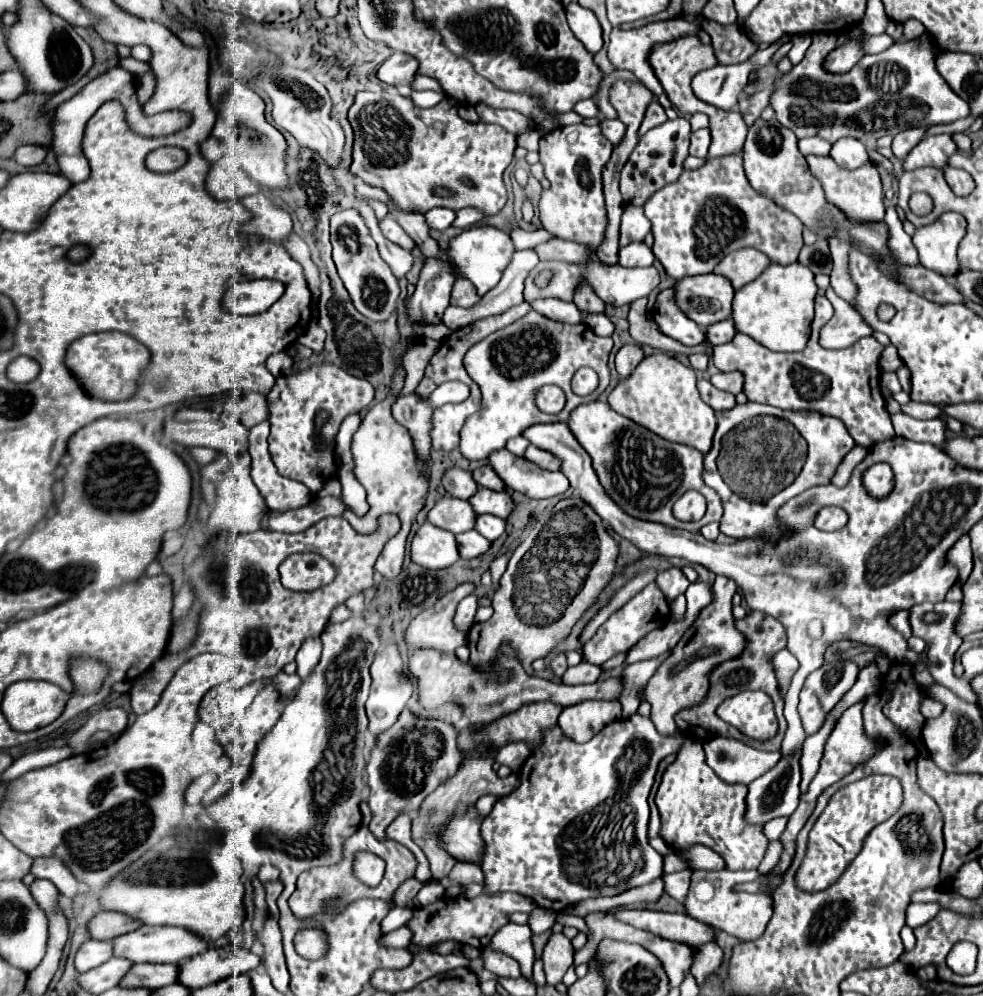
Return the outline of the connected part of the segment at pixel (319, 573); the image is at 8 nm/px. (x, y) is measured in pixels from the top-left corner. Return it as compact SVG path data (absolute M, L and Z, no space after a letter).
M298 553L298 555L290 555L280 565L280 575L284 587L298 591L312 591L322 585L328 585L334 579L336 571L320 555Z

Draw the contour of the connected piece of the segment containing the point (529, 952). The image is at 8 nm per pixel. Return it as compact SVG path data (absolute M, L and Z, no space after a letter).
M502 927L490 941L492 951L502 951L506 955L512 955L520 963L520 971L524 979L532 979L534 965L534 949L530 943L532 931L530 927Z

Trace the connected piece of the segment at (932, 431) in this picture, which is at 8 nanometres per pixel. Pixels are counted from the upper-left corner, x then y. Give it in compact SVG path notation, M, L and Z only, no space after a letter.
M894 413L890 415L892 425L896 435L910 439L910 441L922 441L922 443L932 443L936 447L942 447L946 435L946 425L942 419L930 419L930 421L918 421L912 419L904 413Z

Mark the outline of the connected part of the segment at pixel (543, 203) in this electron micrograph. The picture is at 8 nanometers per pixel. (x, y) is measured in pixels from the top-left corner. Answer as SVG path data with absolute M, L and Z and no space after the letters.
M584 123L554 129L540 139L540 149L538 149L540 163L544 165L544 175L550 181L550 189L542 191L538 209L540 209L540 221L550 235L566 239L566 241L580 241L584 245L594 245L594 247L600 245L600 241L604 237L604 229L606 229L606 209L604 209L600 173L602 173L602 167L606 165L606 161L610 159L612 149L614 149L612 143L602 135L598 125L588 127Z

